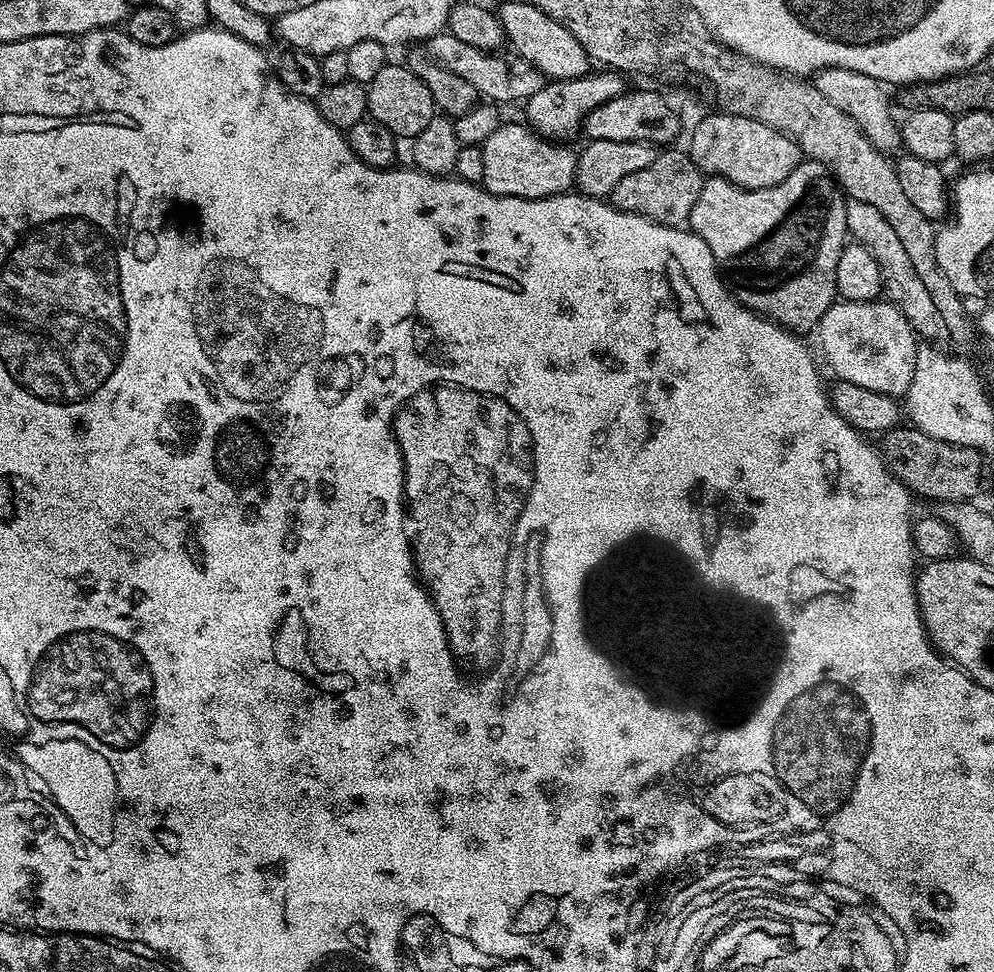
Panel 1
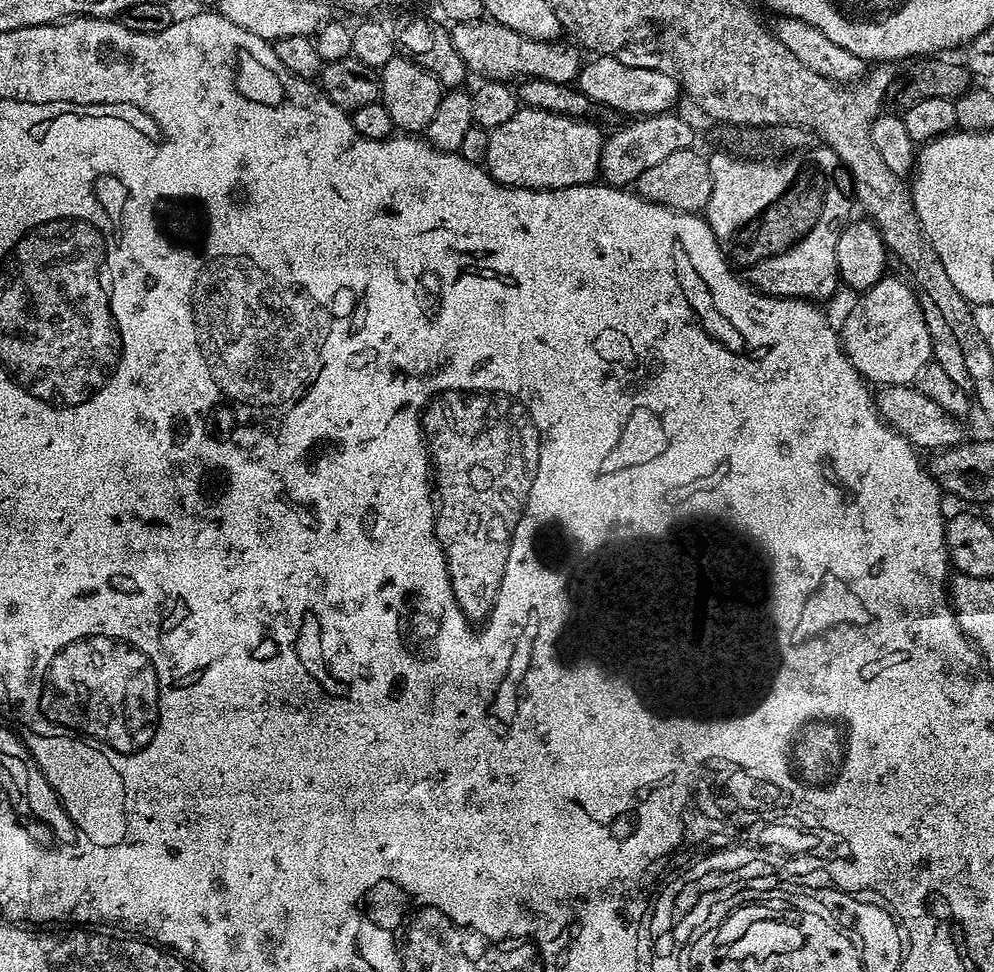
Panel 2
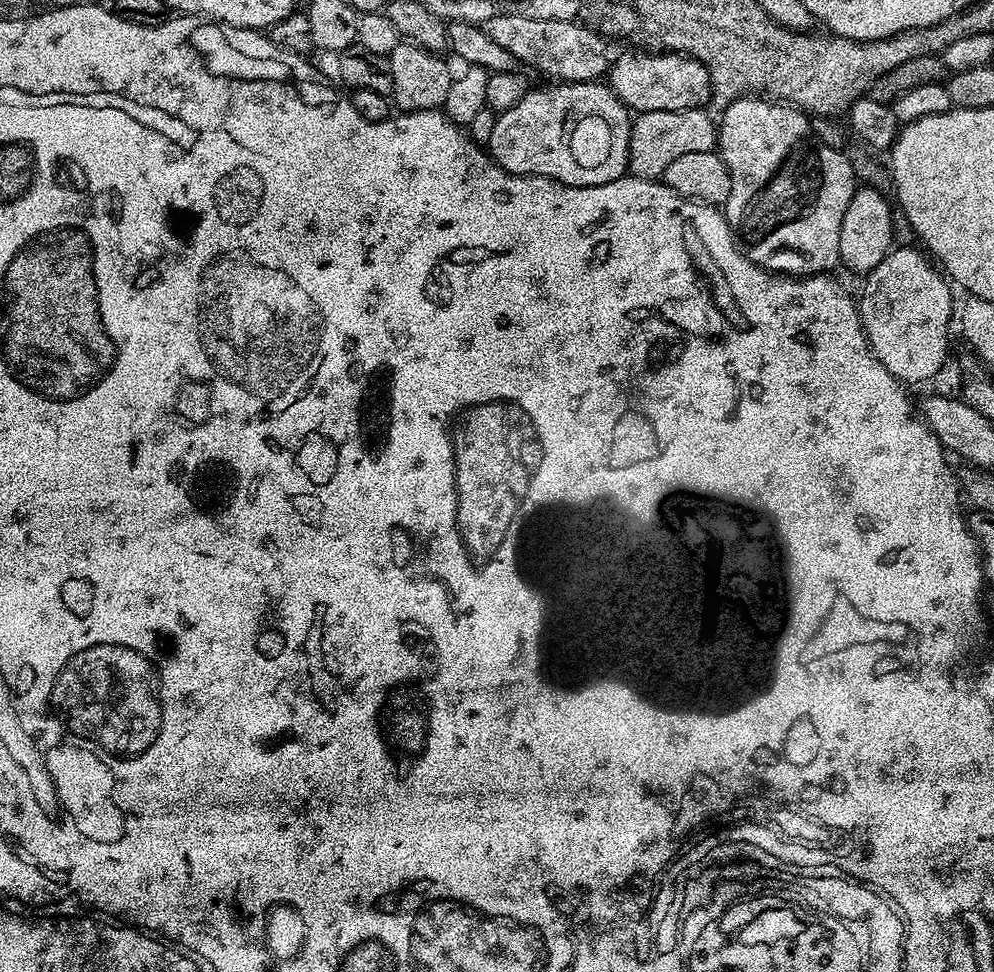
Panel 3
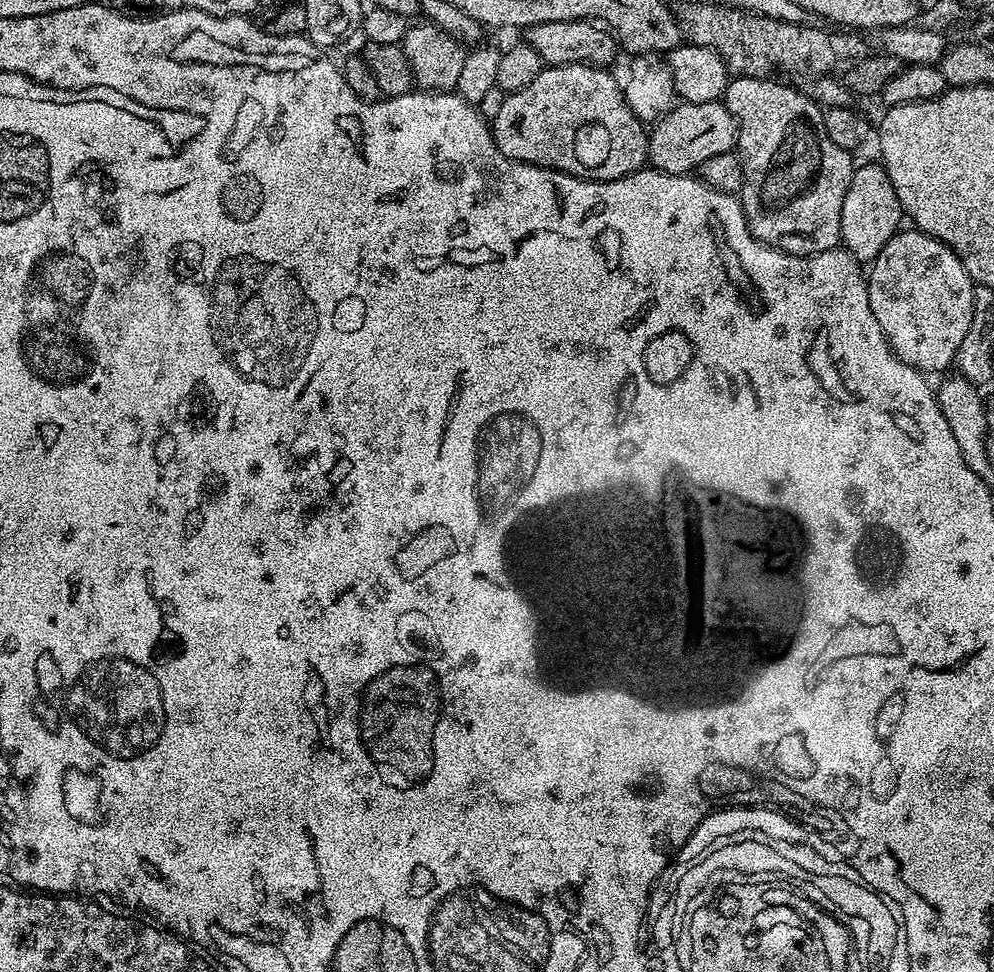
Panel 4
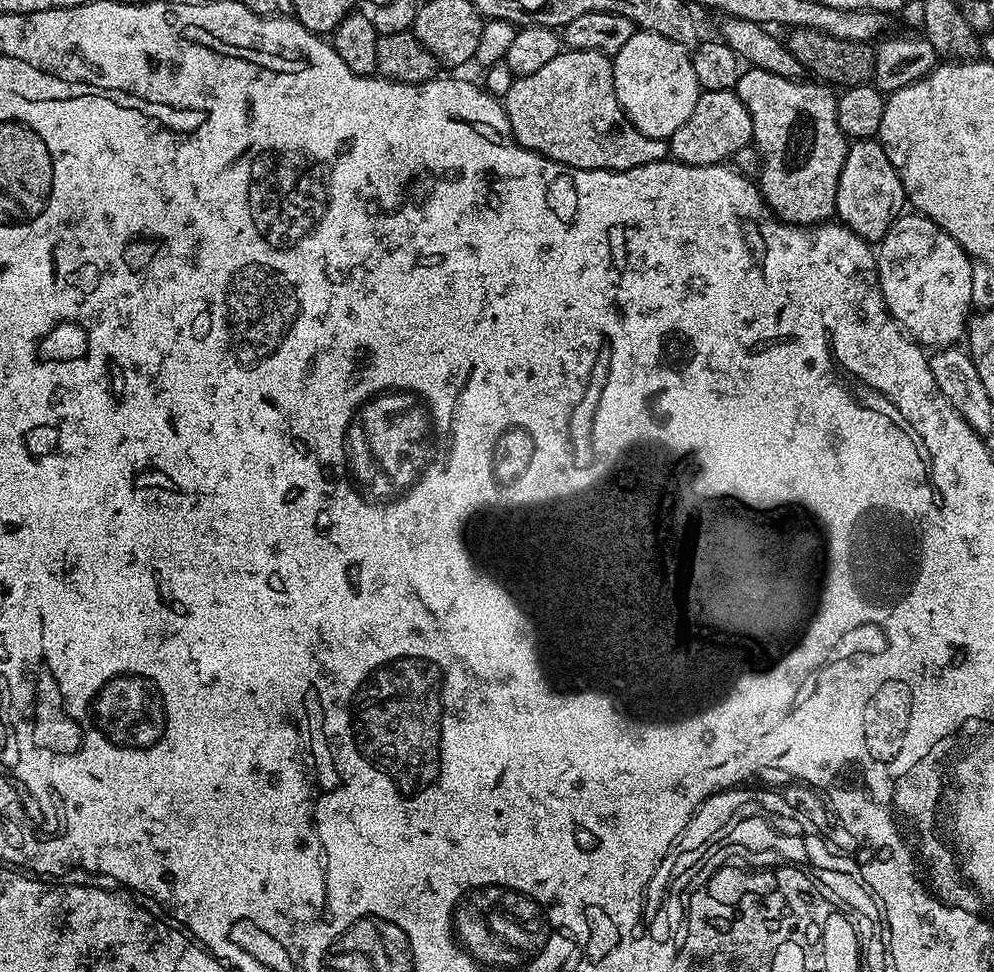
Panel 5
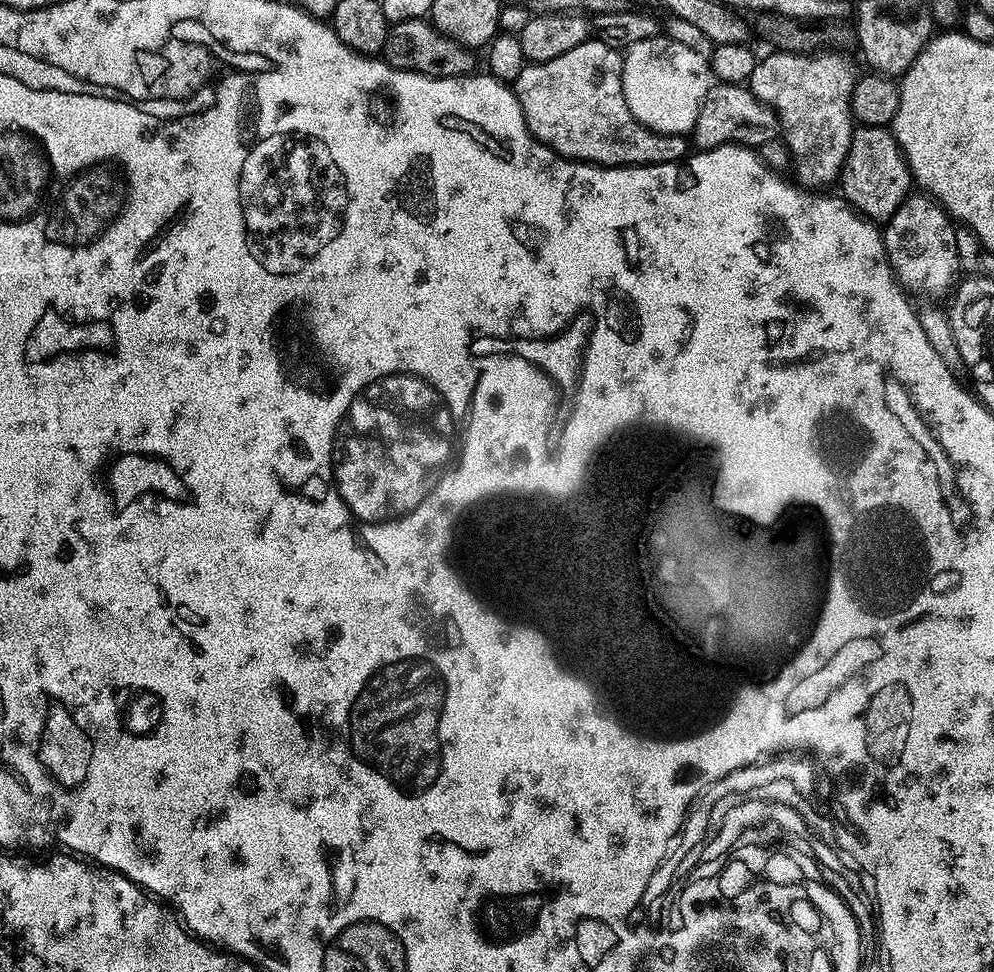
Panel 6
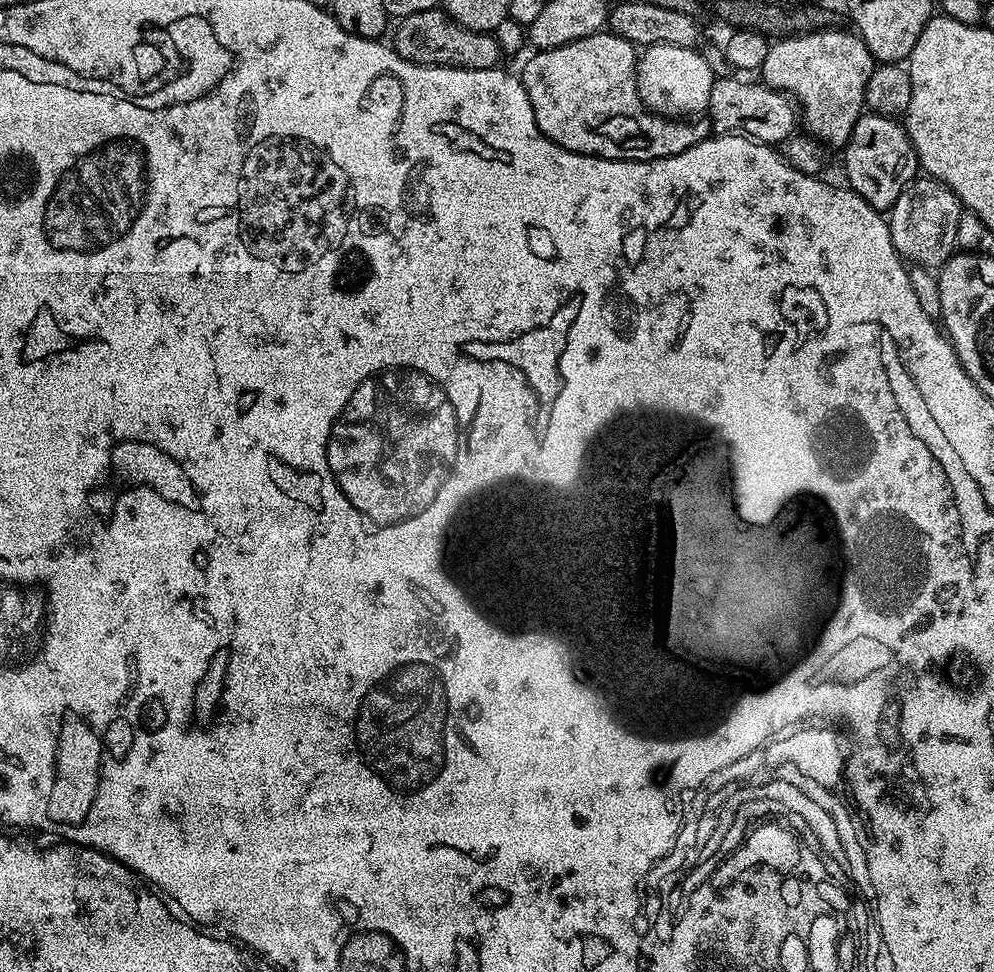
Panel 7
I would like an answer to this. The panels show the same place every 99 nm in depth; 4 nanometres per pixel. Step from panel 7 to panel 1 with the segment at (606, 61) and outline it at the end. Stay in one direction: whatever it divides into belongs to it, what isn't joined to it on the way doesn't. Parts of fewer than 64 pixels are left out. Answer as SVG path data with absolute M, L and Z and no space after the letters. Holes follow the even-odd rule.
M501 123L490 138L482 145L482 163L486 170L482 187L495 196L513 196L514 198L550 198L551 196L562 196L576 183L576 158L577 153L571 152L571 147L561 146L559 143L544 140L536 135L527 123L520 124Z

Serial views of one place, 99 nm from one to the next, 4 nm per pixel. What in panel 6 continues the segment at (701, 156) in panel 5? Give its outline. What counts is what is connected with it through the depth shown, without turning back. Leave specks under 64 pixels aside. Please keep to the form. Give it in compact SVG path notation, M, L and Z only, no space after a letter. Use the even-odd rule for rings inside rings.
M713 83L698 110L697 121L690 133L690 140L697 149L717 148L723 144L758 146L777 139L778 121L775 112L763 104L751 88L744 84Z

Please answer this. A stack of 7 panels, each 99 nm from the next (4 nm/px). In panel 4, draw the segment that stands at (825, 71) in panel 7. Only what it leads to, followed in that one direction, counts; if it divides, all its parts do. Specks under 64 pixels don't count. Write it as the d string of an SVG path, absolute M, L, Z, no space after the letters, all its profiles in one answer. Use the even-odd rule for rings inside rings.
M736 76L729 79L722 102L738 121L736 148L744 175L738 199L749 230L764 244L781 248L791 256L813 256L840 244L842 198L850 186L854 156L830 142L824 125L824 109L799 88L788 84L779 84L776 78Z

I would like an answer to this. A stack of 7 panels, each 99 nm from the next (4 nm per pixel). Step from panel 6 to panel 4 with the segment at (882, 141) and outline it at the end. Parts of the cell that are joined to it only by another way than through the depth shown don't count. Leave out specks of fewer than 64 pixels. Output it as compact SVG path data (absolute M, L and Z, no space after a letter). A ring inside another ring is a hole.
M876 162L864 164L855 169L850 178L850 186L842 198L842 222L840 223L840 244L855 260L871 262L890 242L895 232L901 231L900 220L905 219L904 209L898 202L898 194L886 174L886 170Z

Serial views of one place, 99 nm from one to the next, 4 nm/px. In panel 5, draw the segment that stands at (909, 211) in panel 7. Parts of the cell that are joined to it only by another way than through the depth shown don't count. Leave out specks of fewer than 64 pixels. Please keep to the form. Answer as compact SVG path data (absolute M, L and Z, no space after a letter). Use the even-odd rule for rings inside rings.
M902 214L892 224L892 228L885 234L875 249L876 273L882 290L882 298L886 302L888 312L895 318L896 323L911 336L917 344L928 350L950 348L956 340L965 335L973 311L972 303L972 265L971 256L942 230L928 216L919 214Z

